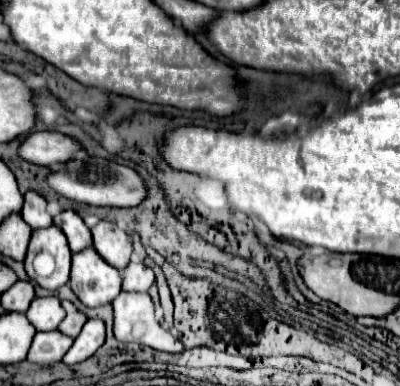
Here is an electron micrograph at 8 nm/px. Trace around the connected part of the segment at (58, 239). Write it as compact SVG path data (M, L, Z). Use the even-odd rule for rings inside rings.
M48 226L48 228L40 228L40 230L34 230L32 232L32 238L30 238L30 246L28 246L28 254L26 254L26 272L32 280L36 280L42 288L48 288L48 290L56 290L60 286L64 286L68 280L70 280L70 248L68 248L68 242L64 238L64 232L58 230L58 226ZM38 252L50 252L56 260L56 270L52 272L52 276L44 278L44 276L38 276L32 268L32 260Z

